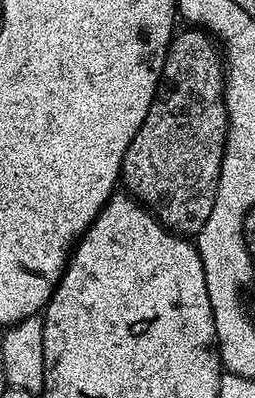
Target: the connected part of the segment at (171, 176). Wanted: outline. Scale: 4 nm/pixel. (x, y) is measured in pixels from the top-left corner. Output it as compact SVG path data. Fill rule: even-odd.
M204 29L178 30L169 48L165 50L165 64L157 95L151 109L139 125L139 133L131 141L123 157L120 182L142 207L148 209L170 232L182 237L201 231L211 217L211 205L215 205L217 178L225 152L225 135L229 132L229 118L225 108L225 69L223 51L218 40Z

